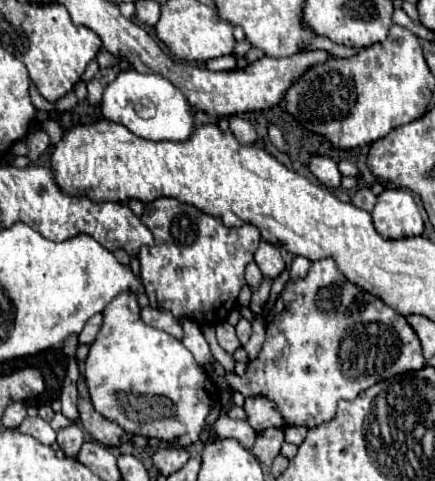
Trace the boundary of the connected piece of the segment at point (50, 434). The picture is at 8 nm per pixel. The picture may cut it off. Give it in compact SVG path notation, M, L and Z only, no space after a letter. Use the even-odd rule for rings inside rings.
M26 417L18 427L16 431L20 433L26 433L30 437L34 437L36 441L42 441L42 445L52 445L56 441L56 431L40 417Z

